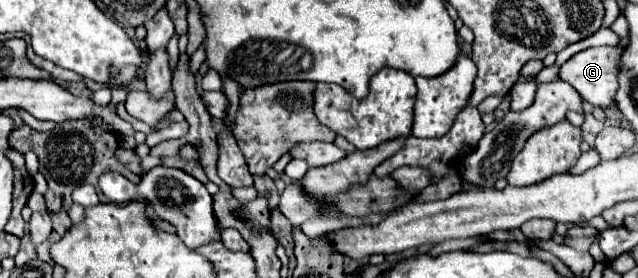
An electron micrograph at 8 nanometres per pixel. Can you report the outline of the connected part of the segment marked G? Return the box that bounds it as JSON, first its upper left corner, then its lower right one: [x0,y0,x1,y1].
[559,47,621,107]

